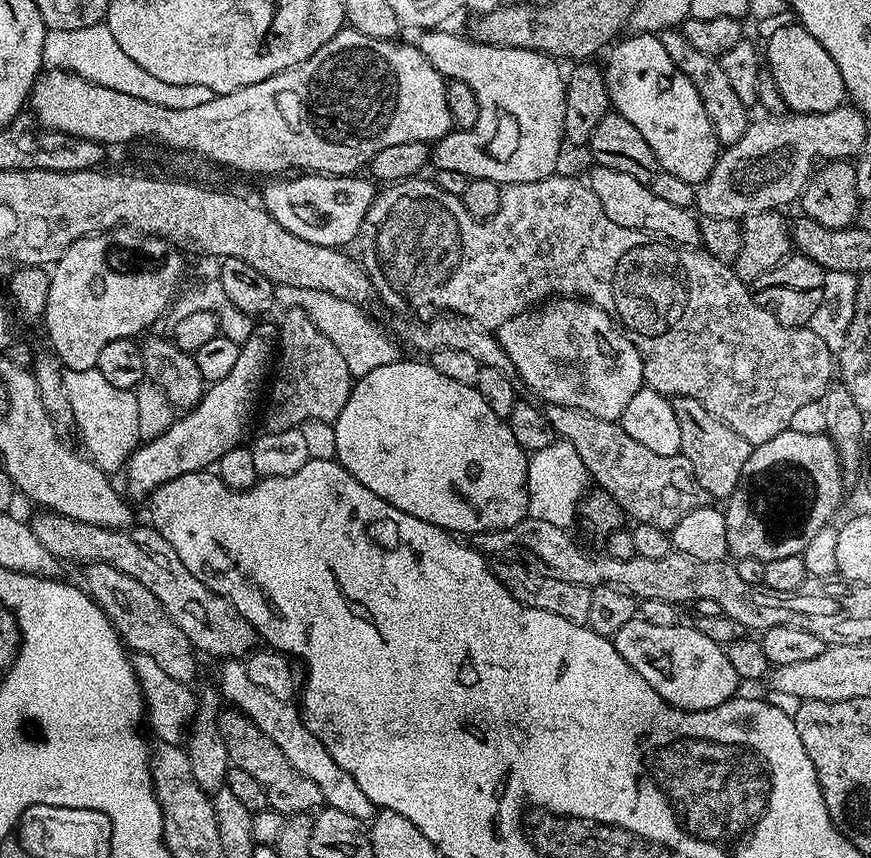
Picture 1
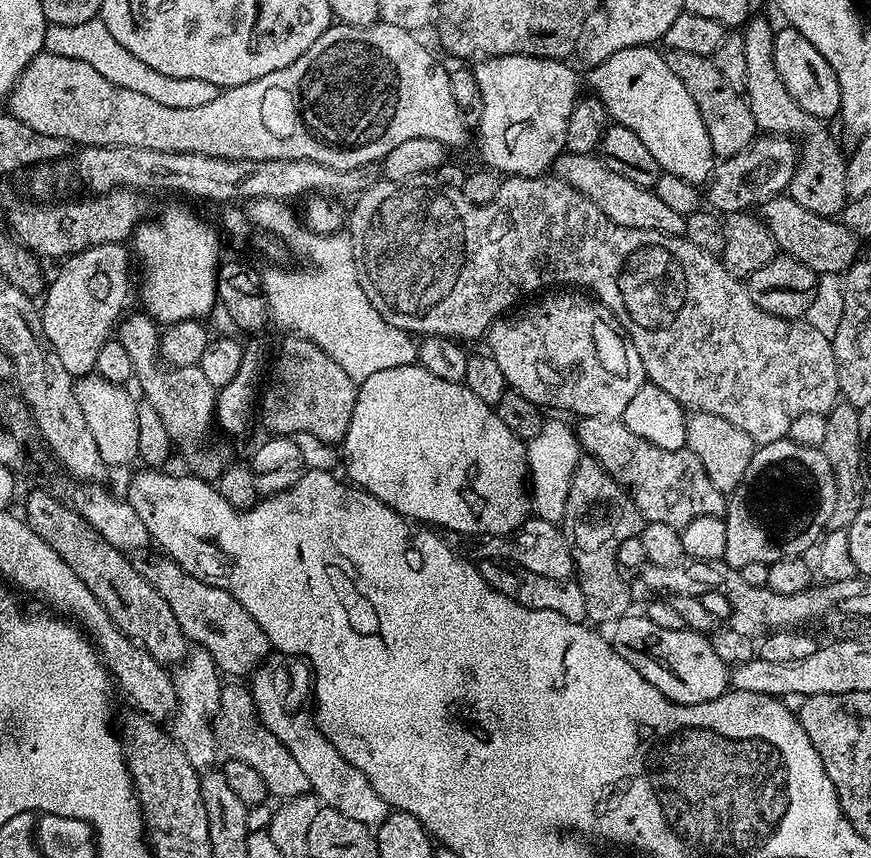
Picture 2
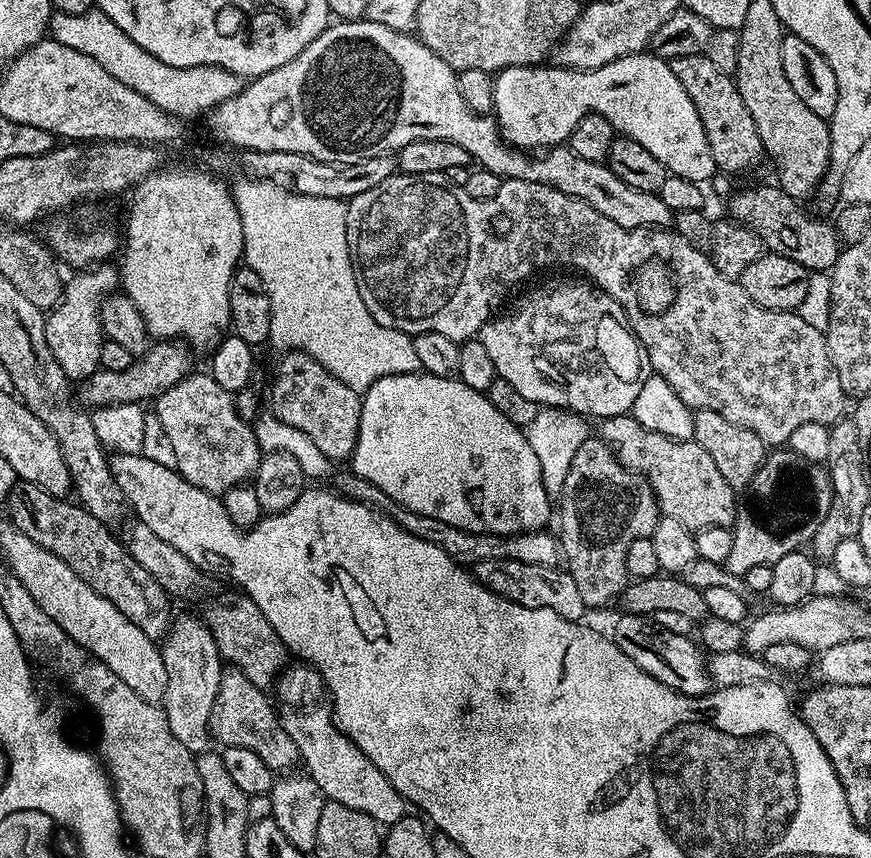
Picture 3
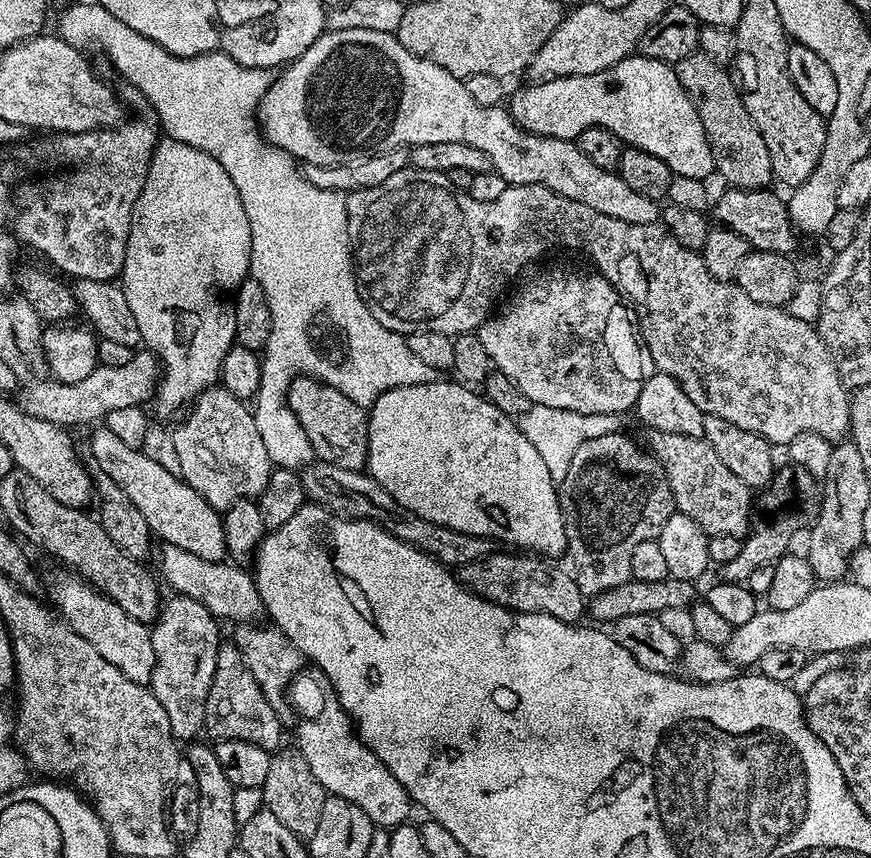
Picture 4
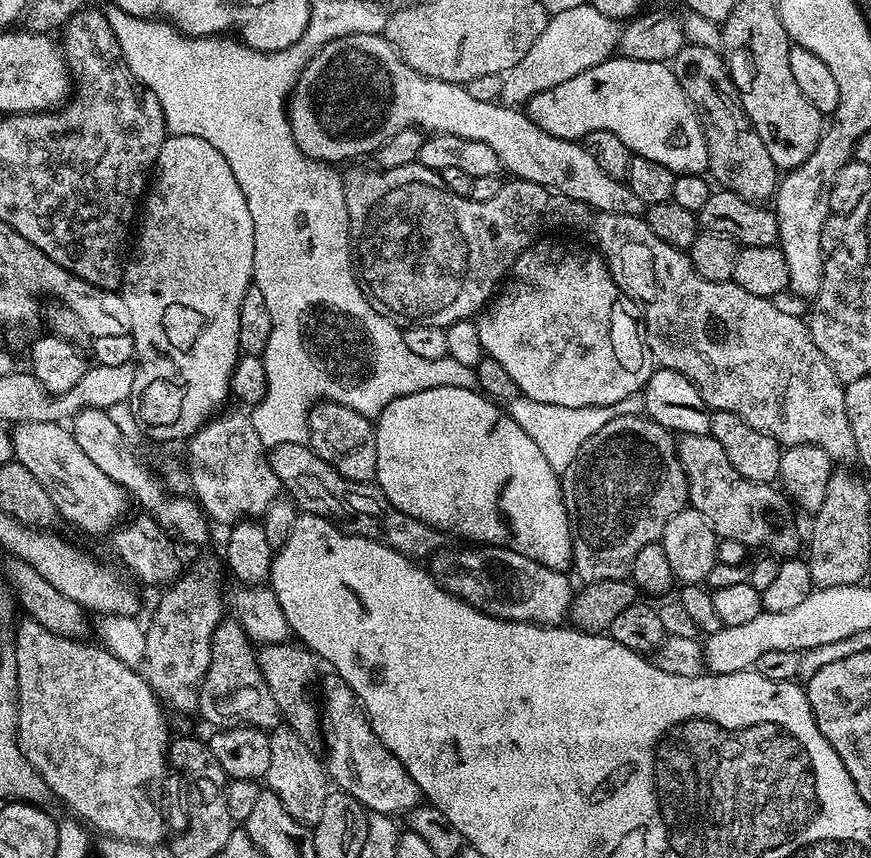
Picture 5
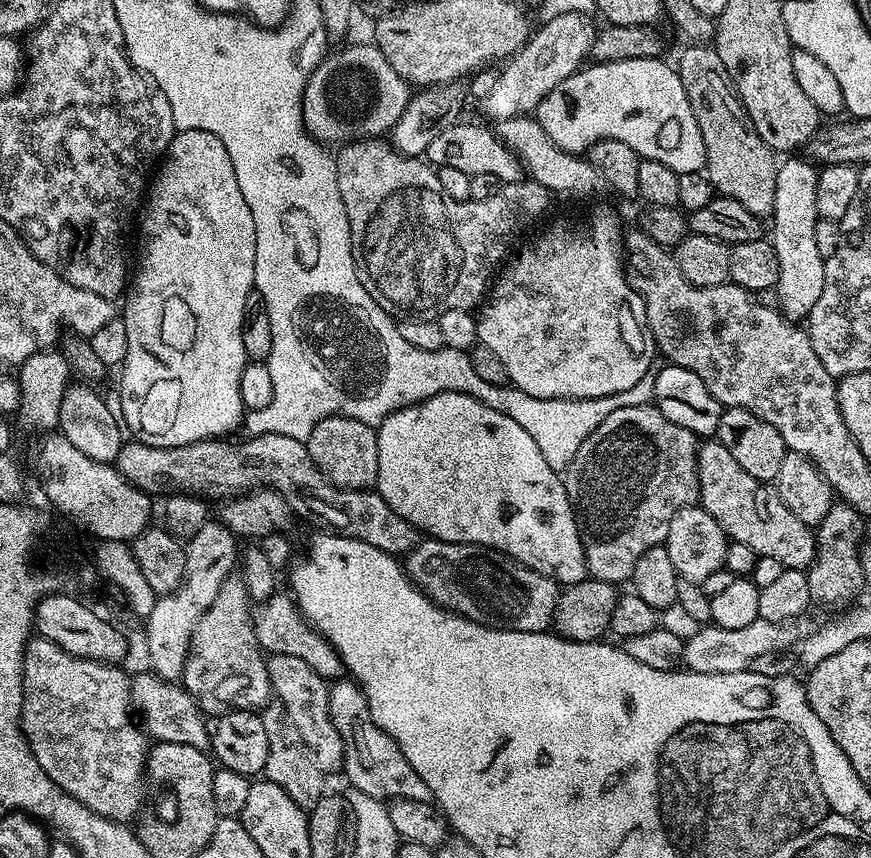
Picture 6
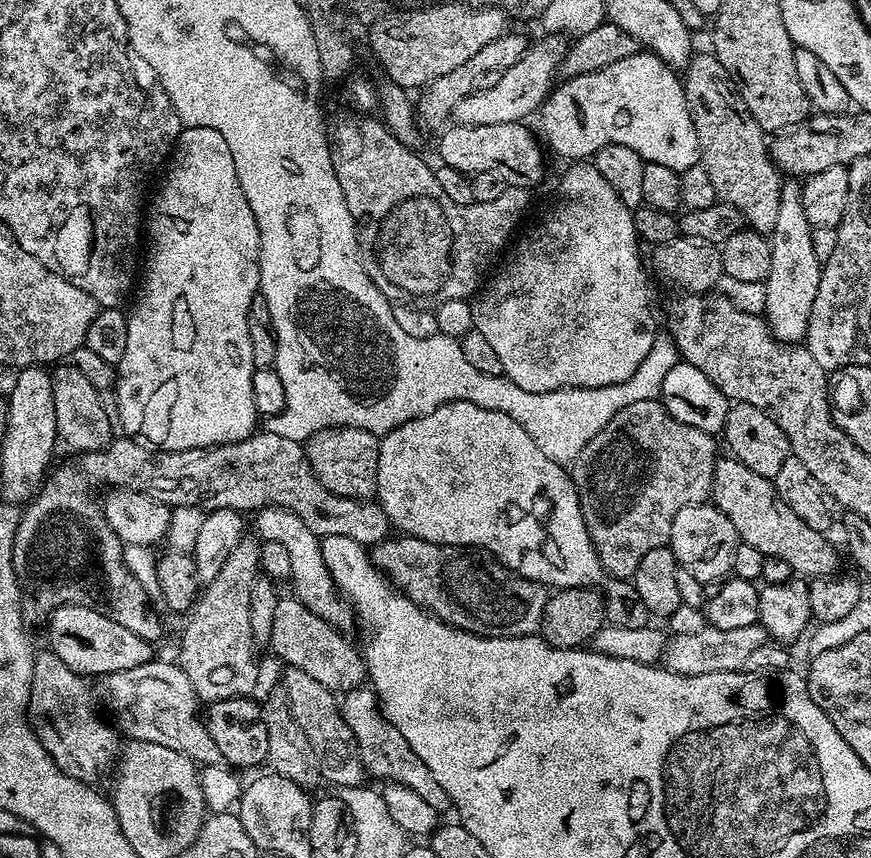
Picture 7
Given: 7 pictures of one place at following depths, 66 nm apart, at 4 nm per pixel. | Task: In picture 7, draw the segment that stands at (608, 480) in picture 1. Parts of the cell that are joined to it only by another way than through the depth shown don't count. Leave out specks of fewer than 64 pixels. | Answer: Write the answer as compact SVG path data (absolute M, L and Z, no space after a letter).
M735 458L717 459L712 482L711 503L715 504L730 522L734 522L734 530L740 536L741 544L754 546L763 556L782 558L792 567L793 573L800 578L819 578L831 576L837 571L840 556L836 548L827 539L825 533L806 526L790 506L776 492L775 483L762 474L754 474L750 466L742 466Z

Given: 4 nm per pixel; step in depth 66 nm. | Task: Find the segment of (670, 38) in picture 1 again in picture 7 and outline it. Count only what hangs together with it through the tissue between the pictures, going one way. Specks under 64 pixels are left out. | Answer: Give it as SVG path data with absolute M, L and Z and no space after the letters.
M708 50L697 51L682 72L686 110L694 122L700 147L700 163L714 182L719 203L734 206L745 225L753 232L770 234L778 223L778 206L782 202L782 173L772 163L766 133L750 114L726 66Z

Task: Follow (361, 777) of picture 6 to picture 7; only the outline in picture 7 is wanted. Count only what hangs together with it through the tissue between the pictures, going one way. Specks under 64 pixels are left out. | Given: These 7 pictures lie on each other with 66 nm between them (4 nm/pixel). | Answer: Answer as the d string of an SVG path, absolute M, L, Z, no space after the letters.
M361 686L343 693L342 711L344 721L354 734L356 745L360 750L360 760L364 763L365 773L369 777L381 776L381 781L405 784L407 788L414 790L414 794L426 798L426 802L430 802L430 806L438 810L449 807L450 801L442 790L442 786L438 786L426 762L422 762L422 758L414 754L414 750L410 748L410 742L406 742L406 738L402 738L400 731L384 717L384 712L380 708L380 700L371 687Z

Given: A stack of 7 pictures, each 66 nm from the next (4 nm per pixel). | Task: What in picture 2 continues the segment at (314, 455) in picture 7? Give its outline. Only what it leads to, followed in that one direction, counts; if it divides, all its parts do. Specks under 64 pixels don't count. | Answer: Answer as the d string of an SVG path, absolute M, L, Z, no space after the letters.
M288 334L283 337L285 340L280 344L280 353L275 353L274 363L270 368L270 375L267 377L266 383L262 388L262 395L258 400L258 420L259 423L264 423L269 433L277 436L291 436L293 438L299 437L299 432L305 432L308 436L313 436L316 440L321 440L324 444L339 445L344 439L346 430L350 426L350 417L354 414L354 402L356 401L356 389L358 387L357 381L350 378L350 374L346 374L346 370L342 370L342 366L338 366L338 362L334 362L334 358L330 358L330 354L326 354L326 350L322 350L322 346L318 346L313 340L308 340L304 336L297 336L295 334Z

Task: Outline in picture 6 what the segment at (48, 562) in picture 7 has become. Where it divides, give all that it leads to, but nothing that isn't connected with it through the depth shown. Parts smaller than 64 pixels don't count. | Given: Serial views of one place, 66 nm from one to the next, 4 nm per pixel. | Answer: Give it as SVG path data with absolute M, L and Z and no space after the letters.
M286 434L253 436L245 441L245 444L226 444L227 441L217 438L162 448L151 448L149 444L139 442L125 443L120 449L118 471L128 483L149 494L164 492L163 494L187 494L199 498L209 498L208 496L235 498L267 486L281 492L292 507L293 513L299 519L301 516L306 523L313 524L313 529L327 530L336 533L337 536L361 540L370 546L378 546L378 550L388 552L397 558L411 552L420 543L422 533L410 522L406 522L402 514L394 514L394 510L390 510L390 506L380 497L379 492L375 490L350 492L347 488L335 488L310 458L305 441L286 438Z

